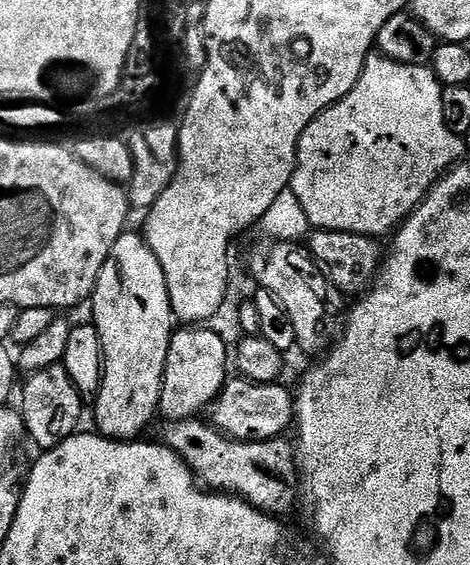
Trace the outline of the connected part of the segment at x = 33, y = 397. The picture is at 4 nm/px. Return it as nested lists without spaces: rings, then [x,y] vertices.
[[[64,364],[51,368],[34,370],[28,375],[25,387],[21,390],[21,419],[25,422],[25,434],[35,445],[38,451],[44,452],[55,448],[72,434],[78,433],[81,422],[81,405],[83,399],[75,388],[71,376],[67,376]]]

